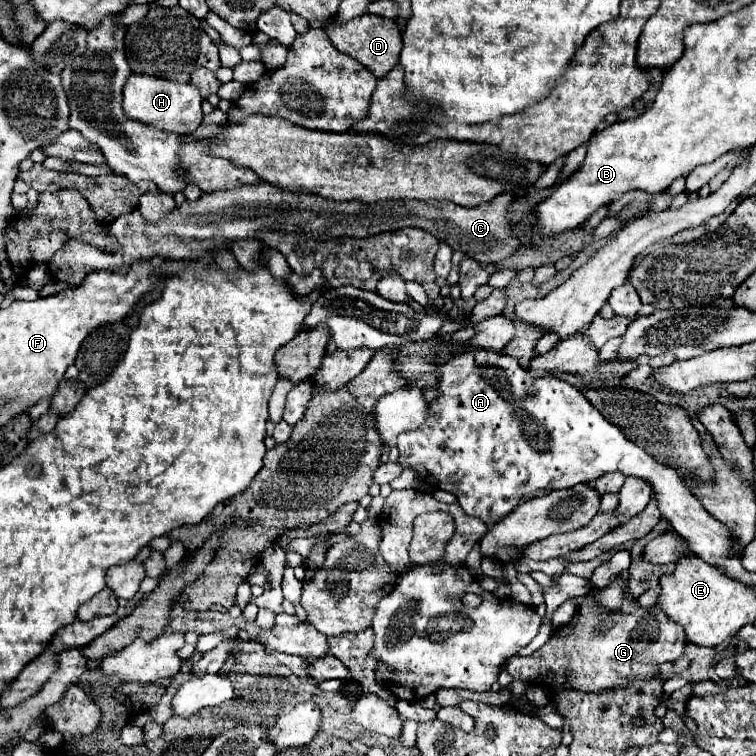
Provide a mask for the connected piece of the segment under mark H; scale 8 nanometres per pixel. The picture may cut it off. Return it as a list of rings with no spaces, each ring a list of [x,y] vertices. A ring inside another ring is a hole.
[[[131,74],[123,88],[123,108],[129,118],[137,118],[139,122],[175,134],[191,134],[199,128],[199,124],[203,122],[201,102],[203,98],[197,86],[193,86],[191,82],[153,78],[147,74]]]

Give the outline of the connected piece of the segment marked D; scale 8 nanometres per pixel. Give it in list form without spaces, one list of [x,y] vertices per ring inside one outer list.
[[[363,14],[363,16],[357,16],[353,20],[347,20],[343,24],[329,22],[327,26],[323,26],[323,30],[325,30],[325,34],[329,36],[329,40],[333,42],[333,46],[339,52],[345,52],[351,58],[355,58],[357,62],[361,62],[377,78],[383,78],[399,62],[401,32],[399,32],[395,20],[389,20],[389,18],[383,18],[383,16],[375,16],[375,14]]]

